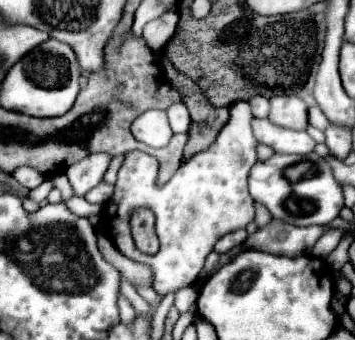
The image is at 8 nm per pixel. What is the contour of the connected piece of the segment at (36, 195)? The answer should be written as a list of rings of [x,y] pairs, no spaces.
[[[45,181],[45,183],[41,183],[39,187],[35,187],[27,197],[31,199],[31,201],[35,201],[35,203],[41,203],[45,197],[47,197],[47,193],[53,189],[53,185],[49,183],[49,181]]]

